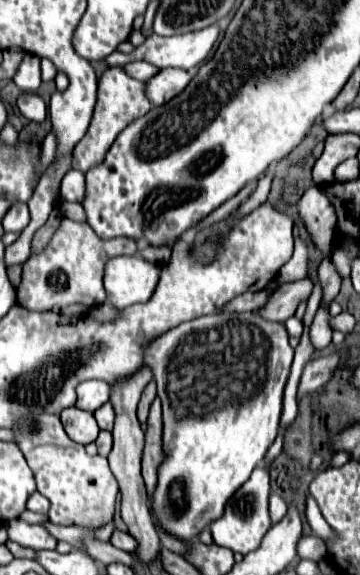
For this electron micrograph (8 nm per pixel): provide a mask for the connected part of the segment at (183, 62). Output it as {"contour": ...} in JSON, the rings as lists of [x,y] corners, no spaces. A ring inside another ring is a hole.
{"contour":[[[210,25],[206,29],[200,29],[200,31],[190,31],[190,33],[182,33],[182,35],[172,35],[172,37],[156,37],[154,33],[146,37],[146,41],[134,49],[134,53],[130,55],[124,55],[120,51],[114,51],[112,55],[108,55],[104,61],[112,67],[112,65],[124,65],[124,63],[130,63],[130,61],[148,61],[148,63],[154,63],[158,69],[164,69],[164,67],[180,67],[180,69],[186,69],[186,71],[192,71],[194,67],[198,67],[200,63],[206,61],[206,57],[210,55],[216,39],[220,35],[220,29],[216,25]]]}

